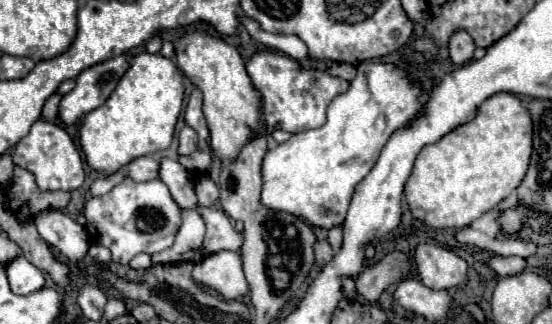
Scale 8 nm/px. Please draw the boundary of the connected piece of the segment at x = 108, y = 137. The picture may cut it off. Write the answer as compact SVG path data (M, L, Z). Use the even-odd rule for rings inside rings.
M148 51L134 55L128 71L122 75L106 103L84 117L80 127L80 147L86 155L86 163L94 171L114 173L136 157L166 149L174 137L182 99L182 73L172 59Z

